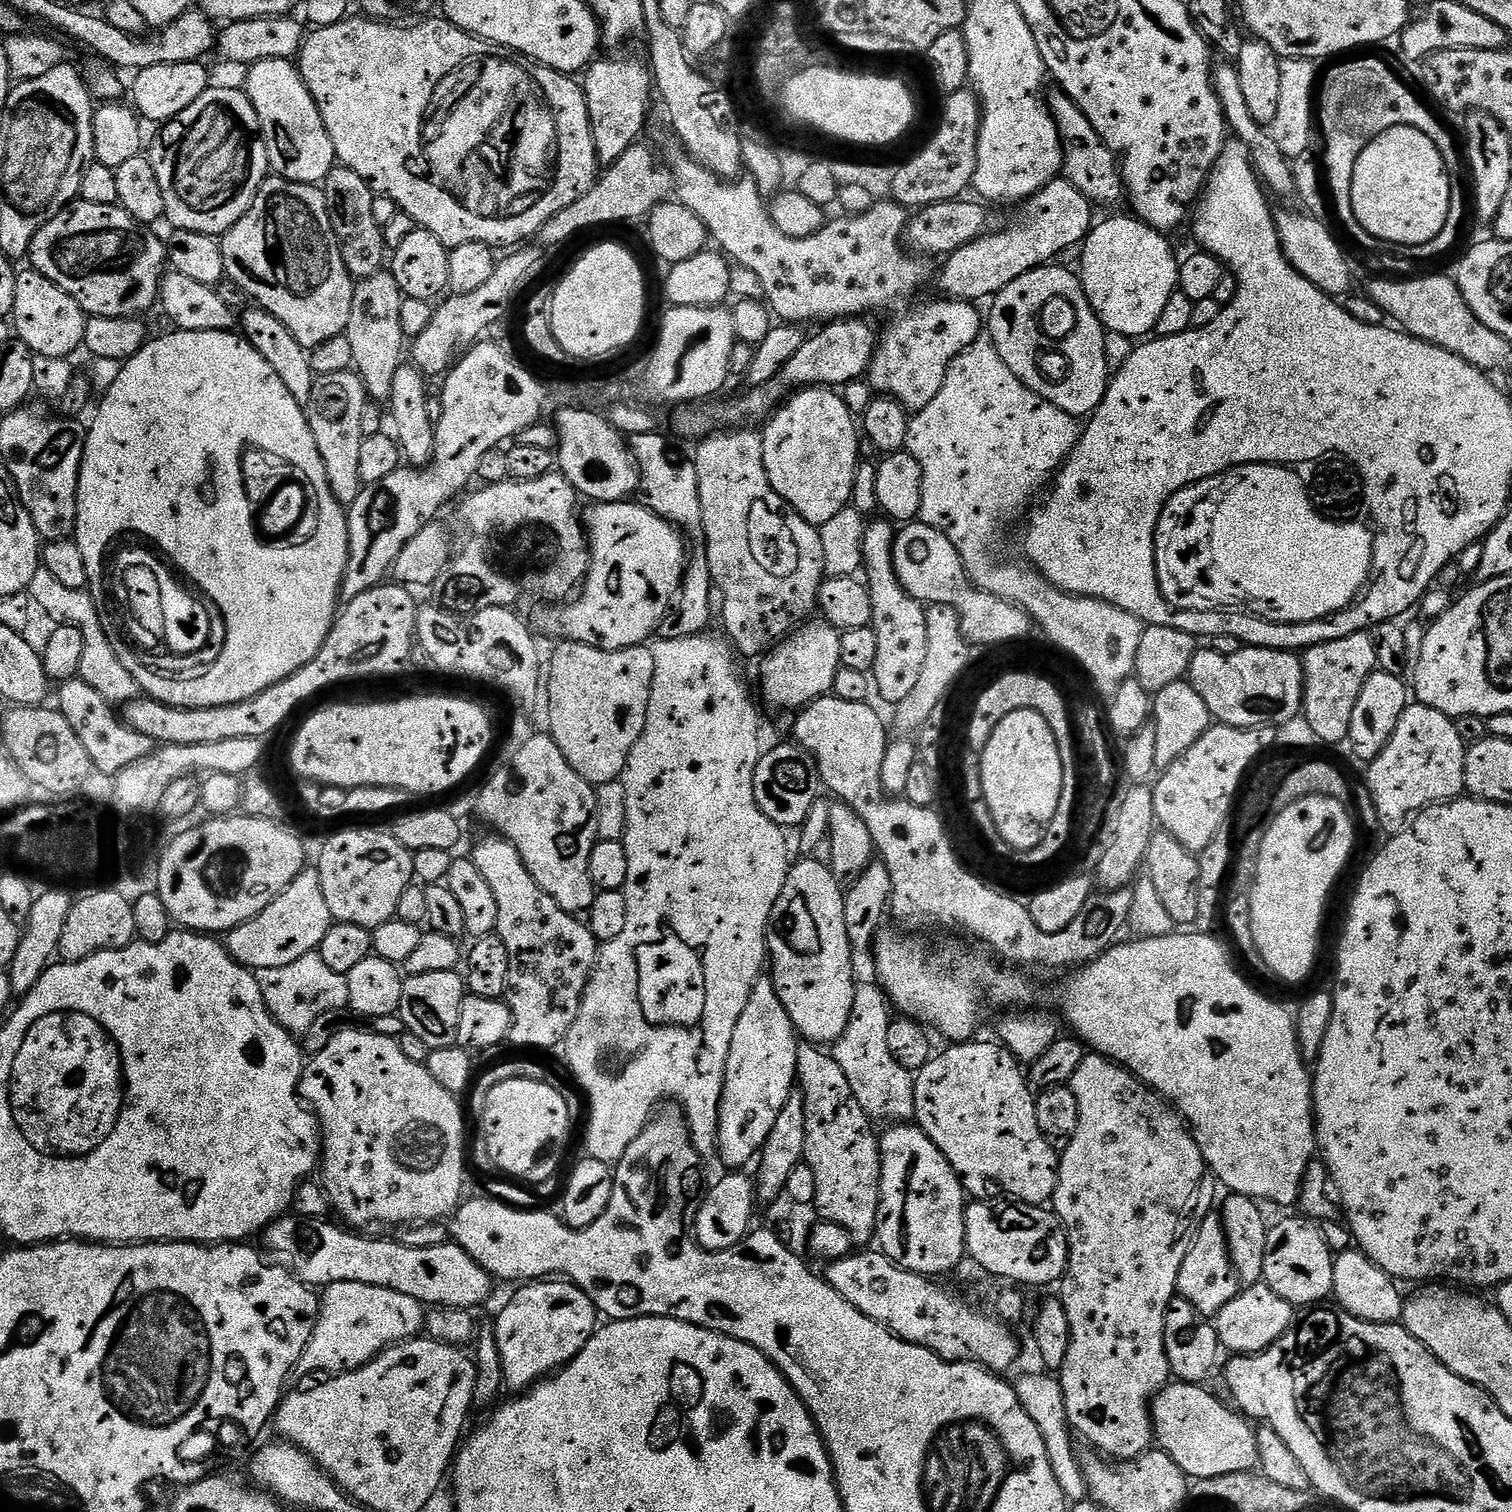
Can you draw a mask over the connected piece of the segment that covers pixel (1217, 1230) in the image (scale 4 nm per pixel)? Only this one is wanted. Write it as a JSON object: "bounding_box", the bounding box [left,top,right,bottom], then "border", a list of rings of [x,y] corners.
{"bounding_box":[1176,1210,1242,1318],"border":[[[1213,1210],[1208,1213],[1202,1226],[1198,1226],[1196,1237],[1192,1240],[1190,1250],[1186,1254],[1186,1262],[1182,1262],[1176,1283],[1177,1295],[1181,1299],[1190,1301],[1205,1318],[1214,1318],[1220,1313],[1222,1306],[1226,1306],[1230,1297],[1242,1291],[1240,1281],[1232,1275],[1232,1263],[1224,1223],[1219,1211]]]}

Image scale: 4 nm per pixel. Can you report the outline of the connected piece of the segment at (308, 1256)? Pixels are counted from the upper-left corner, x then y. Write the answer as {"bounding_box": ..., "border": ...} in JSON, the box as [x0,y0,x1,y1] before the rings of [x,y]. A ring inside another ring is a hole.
{"bounding_box":[262,1214,493,1310],"border":[[[285,1214],[264,1229],[262,1240],[268,1243],[270,1251],[281,1252],[286,1259],[292,1260],[290,1270],[303,1284],[327,1286],[338,1282],[362,1282],[366,1286],[410,1294],[410,1298],[425,1306],[469,1310],[476,1310],[492,1292],[493,1277],[455,1242],[411,1248],[396,1240],[371,1240],[368,1234],[349,1230],[339,1223],[292,1215]]]}

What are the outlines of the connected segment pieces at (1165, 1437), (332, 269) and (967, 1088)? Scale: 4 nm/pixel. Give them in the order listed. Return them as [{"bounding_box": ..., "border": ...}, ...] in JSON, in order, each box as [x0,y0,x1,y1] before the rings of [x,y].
[{"bounding_box":[1152,1382,1258,1481],"border":[[[1172,1382],[1153,1398],[1152,1430],[1159,1451],[1174,1458],[1184,1475],[1193,1481],[1253,1471],[1258,1464],[1253,1425],[1206,1389],[1198,1384]]]},{"bounding_box":[220,174,356,349],"border":[[[272,174],[262,182],[250,210],[220,240],[227,279],[232,280],[259,307],[278,318],[294,338],[306,349],[322,346],[322,342],[348,331],[350,306],[354,306],[356,284],[342,262],[340,240],[334,234],[330,214],[326,210],[323,191],[314,184],[299,184]]]},{"bounding_box":[914,1042,1060,1205],"border":[[[956,1042],[945,1052],[937,1051],[932,1059],[928,1061],[926,1066],[922,1066],[920,1071],[915,1073],[914,1088],[914,1106],[915,1123],[927,1134],[934,1142],[934,1146],[938,1146],[938,1150],[942,1150],[942,1154],[946,1158],[946,1162],[950,1162],[950,1166],[960,1175],[960,1183],[964,1185],[965,1193],[972,1194],[976,1184],[980,1184],[985,1180],[986,1183],[1001,1184],[1006,1191],[1009,1192],[1013,1201],[1022,1204],[1038,1204],[1047,1205],[1052,1199],[1054,1190],[1058,1186],[1058,1174],[1060,1173],[1060,1162],[1058,1159],[1057,1149],[1050,1146],[1050,1142],[1042,1134],[1042,1130],[1038,1130],[1038,1114],[1036,1113],[1036,1096],[1030,1087],[1030,1081],[1026,1075],[1025,1069],[1022,1067],[1021,1061],[1017,1060],[1013,1052],[1004,1047],[999,1042],[993,1044],[976,1044],[977,1042]]]}]

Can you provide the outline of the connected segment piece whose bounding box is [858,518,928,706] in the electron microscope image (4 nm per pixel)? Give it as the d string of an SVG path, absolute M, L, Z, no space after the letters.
M879 518L868 529L863 529L858 540L858 556L862 561L862 576L868 585L872 603L874 636L878 638L878 655L870 673L874 692L889 706L895 706L907 698L918 678L924 676L926 666L926 608L904 589L894 570L894 542L897 529L893 521Z

